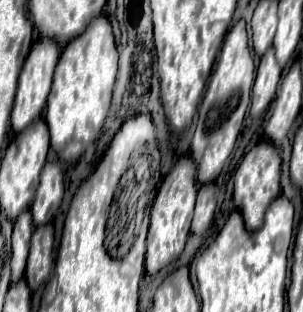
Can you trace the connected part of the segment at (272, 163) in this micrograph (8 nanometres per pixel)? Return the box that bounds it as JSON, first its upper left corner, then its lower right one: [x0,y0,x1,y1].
[234,141,282,231]

